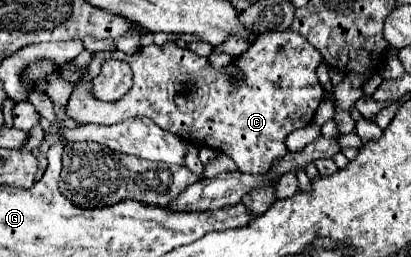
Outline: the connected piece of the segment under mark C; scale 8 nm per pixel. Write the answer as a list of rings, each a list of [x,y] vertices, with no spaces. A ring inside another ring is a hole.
[[[286,29],[276,33],[260,35],[244,55],[236,57],[234,63],[228,63],[224,69],[216,71],[208,65],[208,59],[192,53],[190,49],[178,47],[176,43],[168,41],[164,45],[148,45],[140,47],[136,53],[128,55],[122,51],[98,51],[94,53],[92,63],[88,65],[84,79],[70,95],[66,113],[68,117],[76,119],[78,123],[100,123],[100,125],[114,125],[126,119],[148,117],[158,127],[184,137],[188,143],[196,143],[200,147],[212,147],[224,155],[228,155],[242,173],[266,173],[274,165],[276,159],[288,153],[284,139],[294,129],[302,129],[312,123],[316,109],[324,97],[324,89],[316,77],[316,67],[322,63],[322,55],[308,45],[304,37]],[[110,59],[124,59],[134,71],[134,85],[132,89],[118,101],[100,101],[92,97],[92,79],[98,75],[100,65]]]

